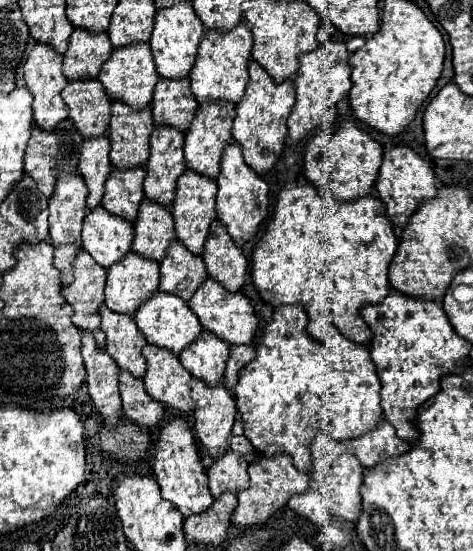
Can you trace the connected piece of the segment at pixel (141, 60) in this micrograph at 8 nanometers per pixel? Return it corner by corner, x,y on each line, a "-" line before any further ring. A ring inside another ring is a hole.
139,41
139,43
131,43
131,45
125,45
125,47
113,49
111,57
103,63
101,73
99,73
99,81
109,91
109,97
121,99
135,109
143,109
151,103
153,87
155,87
157,79
159,79
159,75
157,75
157,69
155,69
147,41

